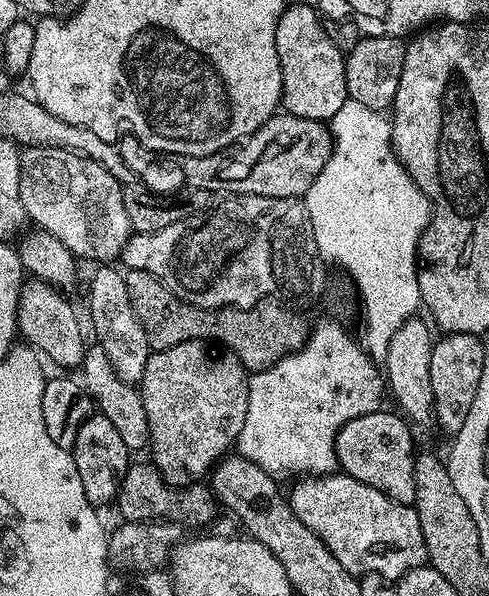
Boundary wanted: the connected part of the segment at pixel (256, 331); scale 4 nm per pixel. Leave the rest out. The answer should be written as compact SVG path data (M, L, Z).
M281 303L270 305L273 305L270 309L261 307L256 311L209 309L209 325L205 325L205 335L201 340L230 349L245 365L246 370L256 371L274 365L280 357L286 357L300 349L311 329L308 324L305 326L305 321L299 314L289 310L292 308Z

